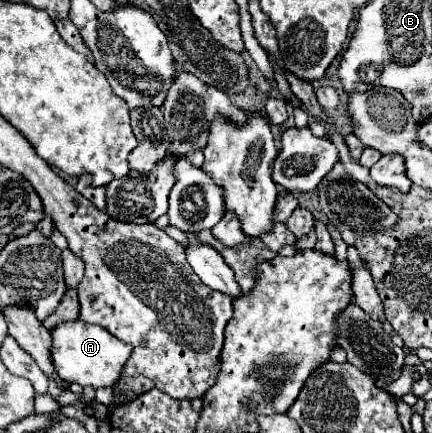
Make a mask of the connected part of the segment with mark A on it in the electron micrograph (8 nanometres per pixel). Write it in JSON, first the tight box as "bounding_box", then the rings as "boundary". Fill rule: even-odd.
{"bounding_box":[52,321,132,387],"boundary":[[[84,321],[62,323],[52,331],[52,359],[62,381],[78,383],[82,387],[114,387],[122,375],[122,367],[132,353],[132,345],[116,339],[104,327],[96,327]]]}

